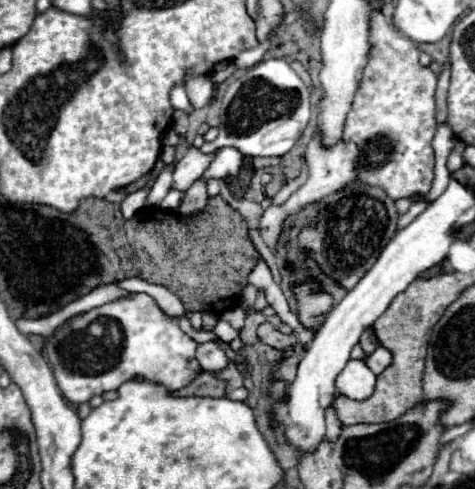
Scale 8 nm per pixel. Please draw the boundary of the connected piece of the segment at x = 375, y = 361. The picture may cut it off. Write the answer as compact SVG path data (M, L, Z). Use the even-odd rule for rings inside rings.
M379 347L375 353L371 353L369 357L365 357L369 369L375 373L375 375L381 375L391 363L393 363L393 355L389 349L385 347Z

